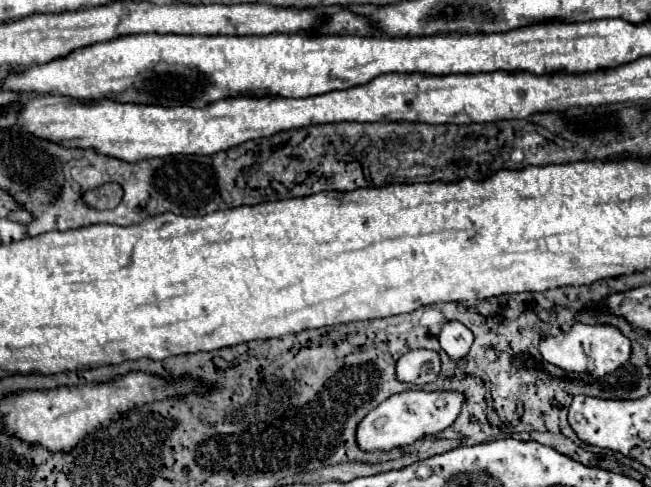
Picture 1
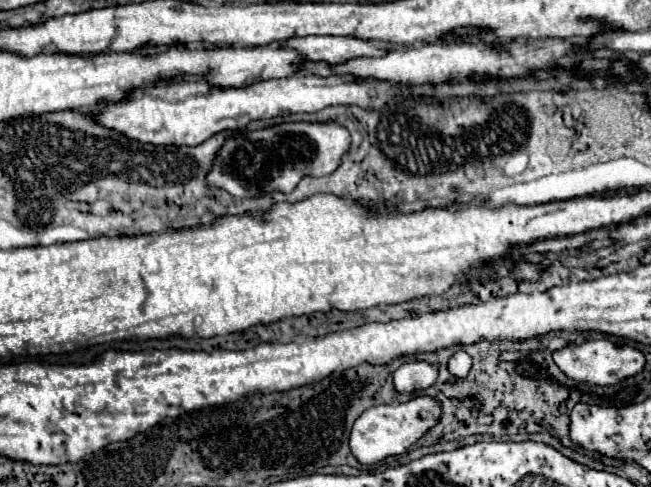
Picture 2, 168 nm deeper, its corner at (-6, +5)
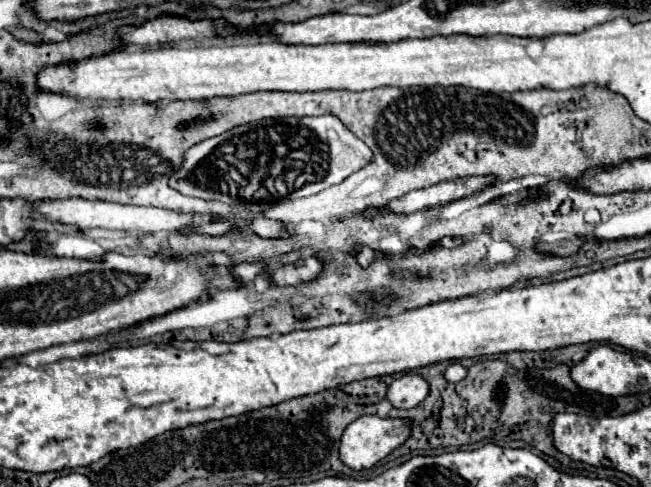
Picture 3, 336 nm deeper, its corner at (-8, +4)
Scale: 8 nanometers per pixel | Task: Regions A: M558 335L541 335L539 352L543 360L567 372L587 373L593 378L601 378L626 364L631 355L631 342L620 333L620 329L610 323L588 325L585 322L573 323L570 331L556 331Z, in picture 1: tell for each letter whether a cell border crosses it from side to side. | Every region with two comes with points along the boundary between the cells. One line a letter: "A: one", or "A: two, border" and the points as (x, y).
A: one

